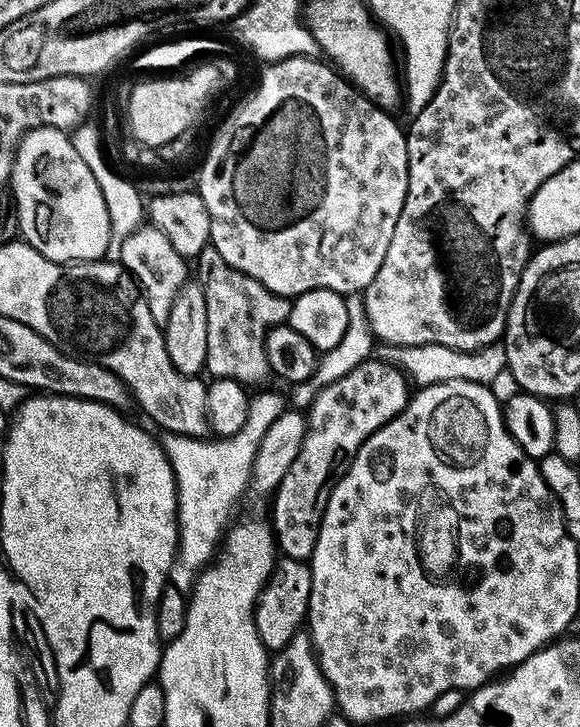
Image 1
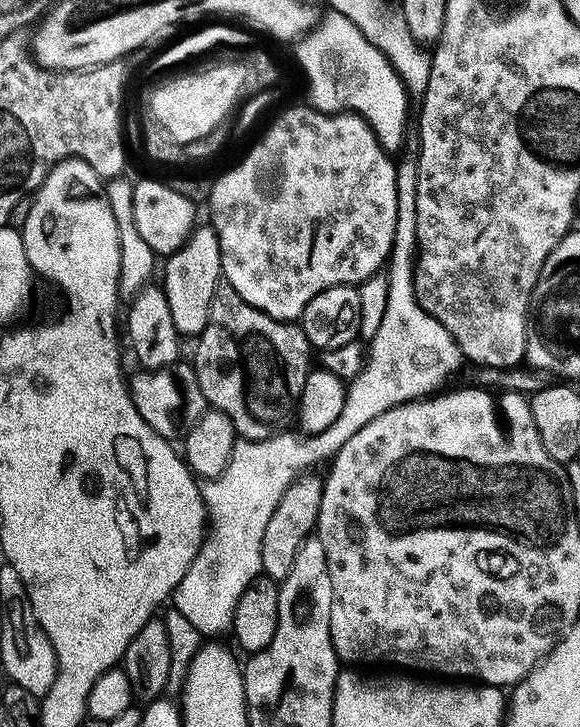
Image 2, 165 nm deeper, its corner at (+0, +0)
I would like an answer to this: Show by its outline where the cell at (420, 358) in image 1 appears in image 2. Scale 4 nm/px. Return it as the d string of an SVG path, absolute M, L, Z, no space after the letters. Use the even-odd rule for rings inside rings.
M396 208L396 233L392 239L392 254L390 263L386 268L388 277L388 293L386 294L386 310L382 313L382 322L378 322L378 330L366 344L366 359L364 367L353 380L347 381L344 393L342 414L326 430L313 436L297 434L292 430L285 430L278 436L271 436L265 440L237 439L228 459L226 470L220 476L208 478L203 481L200 493L208 511L210 531L207 533L204 544L198 550L194 562L182 574L182 582L178 582L175 592L170 600L179 613L183 615L199 630L204 638L220 638L223 632L227 633L232 626L234 610L238 606L238 598L261 575L260 563L262 554L262 534L266 534L266 522L270 522L270 514L274 514L274 506L282 498L282 494L296 481L296 477L315 469L316 464L331 461L336 451L366 422L370 422L378 414L399 404L427 397L441 387L447 376L452 376L462 365L460 348L452 341L452 335L435 318L427 314L408 316L408 304L416 304L416 291L414 290L414 270L417 254L416 230L418 228L417 208Z

